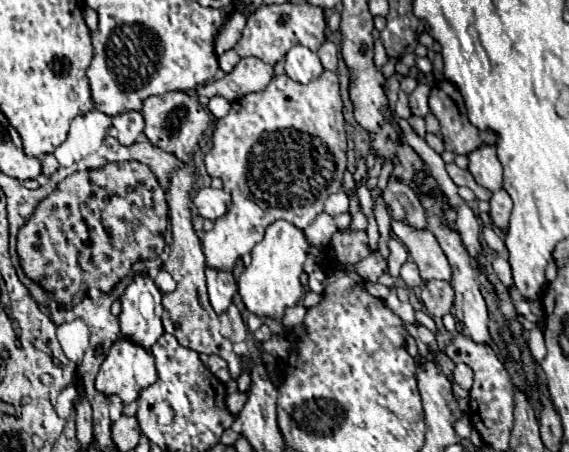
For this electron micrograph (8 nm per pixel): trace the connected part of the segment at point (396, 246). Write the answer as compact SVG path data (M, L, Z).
M390 238L388 240L388 250L390 250L390 256L388 256L388 274L398 276L400 266L408 258L408 250L406 250L406 246L398 238Z

